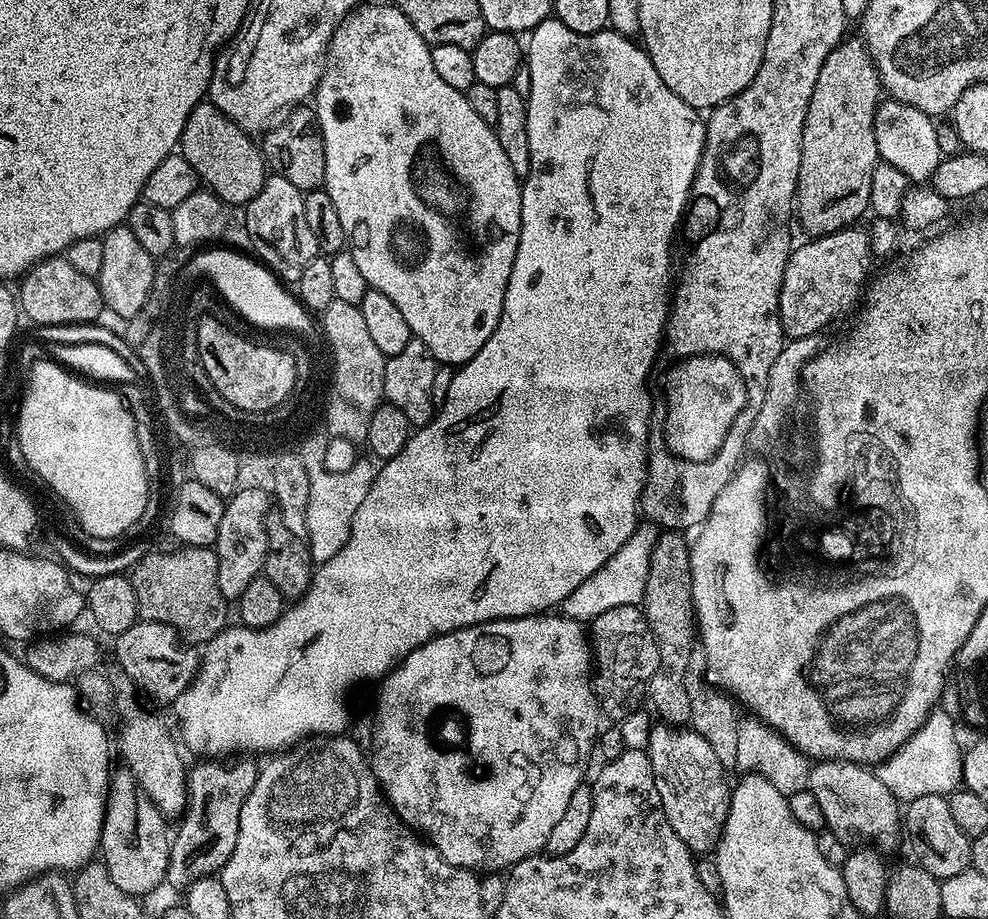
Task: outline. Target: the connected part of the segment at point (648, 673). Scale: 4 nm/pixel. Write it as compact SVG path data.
M614 606L606 614L590 621L590 647L594 661L592 689L596 691L596 701L600 703L601 713L609 721L621 722L641 707L646 696L649 680L660 668L661 645L654 638L643 607Z

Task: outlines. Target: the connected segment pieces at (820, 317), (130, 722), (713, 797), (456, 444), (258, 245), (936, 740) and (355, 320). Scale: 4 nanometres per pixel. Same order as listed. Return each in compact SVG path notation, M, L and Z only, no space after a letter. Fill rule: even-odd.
M860 226L805 241L789 251L780 291L780 321L785 337L791 339L823 333L831 320L850 311L856 303L859 305L874 261L869 233Z
M122 671L113 672L110 679L116 695L114 712L120 718L120 752L124 755L123 767L127 768L133 780L146 794L146 798L154 802L154 806L165 818L179 818L183 816L188 801L188 768L180 757L181 749L178 744L176 749L176 744L168 733L167 722L162 717L147 712L140 705L141 697L138 695L136 683Z
M658 722L649 732L646 749L654 771L654 784L662 801L663 814L678 838L694 854L709 853L720 840L729 812L731 785L714 750L691 728Z
M549 18L533 28L527 40L530 94L526 99L532 165L527 176L523 177L520 189L520 241L510 270L510 282L506 286L502 318L494 334L486 338L486 346L482 346L470 362L455 369L448 397L439 405L430 423L415 429L400 453L379 465L370 494L362 498L362 506L358 506L358 514L354 514L346 546L315 569L304 595L289 603L284 613L265 628L228 626L203 645L196 677L174 701L176 716L184 731L185 749L204 752L200 754L208 758L256 754L252 752L279 754L313 736L347 733L348 691L351 688L367 680L379 681L414 649L435 636L491 620L539 616L555 609L552 608L555 604L556 607L563 605L565 598L578 590L590 574L602 570L602 566L606 566L606 562L614 558L614 554L618 554L634 534L641 515L640 495L646 482L650 451L648 419L652 416L652 392L648 389L648 375L666 340L668 309L674 295L672 239L678 236L692 195L692 183L706 142L706 120L697 109L682 102L682 98L678 98L662 78L658 78L654 62L650 62L648 53L635 39L611 30L574 34L570 26L562 26L560 20Z
M275 174L265 175L262 190L258 190L258 194L254 194L254 198L250 198L250 202L243 205L242 212L244 232L248 235L253 250L257 252L255 255L271 268L281 281L299 280L302 270L306 270L309 262L315 256L321 255L318 238L314 238L310 225L306 223L304 193L298 190L298 186L286 182L286 178Z
M941 708L933 709L922 726L903 744L896 753L877 765L879 781L901 803L907 804L923 795L947 796L957 791L963 783L963 747L956 736L956 720Z
M334 299L330 302L330 306L326 306L322 320L324 320L322 322L323 333L329 344L335 345L337 364L340 364L340 370L337 373L336 393L333 393L332 429L339 433L340 442L367 441L370 418L374 418L374 410L384 400L384 362L386 358L382 354L382 350L378 350L378 346L374 346L366 327L366 321L362 319L362 310L359 304Z

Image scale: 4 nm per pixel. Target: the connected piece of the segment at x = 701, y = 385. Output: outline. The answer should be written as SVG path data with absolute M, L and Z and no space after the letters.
M708 353L706 355L689 356L671 368L666 382L666 418L664 420L664 437L662 442L666 448L686 461L704 463L716 456L733 425L734 418L741 413L748 401L748 384L744 375L737 370L732 360L724 356Z

